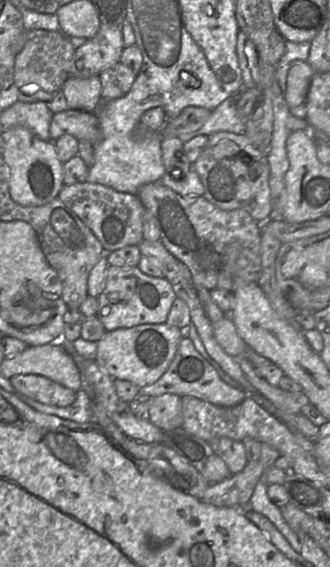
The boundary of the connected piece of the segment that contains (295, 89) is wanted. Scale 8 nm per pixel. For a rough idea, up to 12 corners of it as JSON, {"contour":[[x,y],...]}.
{"contour":[[307,61],[291,64],[284,92],[289,108],[305,103],[313,74]]}

